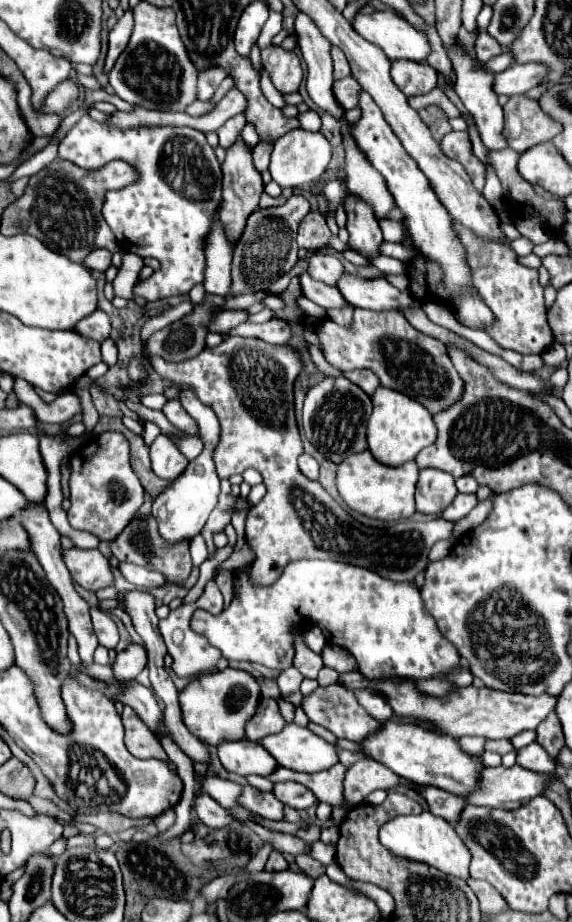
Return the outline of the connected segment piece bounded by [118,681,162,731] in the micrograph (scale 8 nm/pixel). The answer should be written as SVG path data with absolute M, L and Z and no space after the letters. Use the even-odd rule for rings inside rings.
M126 681L124 685L128 687L128 691L120 695L118 701L122 701L124 705L130 705L152 731L158 731L158 723L162 721L162 711L158 707L154 693L136 681Z

